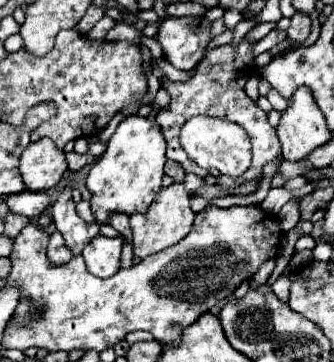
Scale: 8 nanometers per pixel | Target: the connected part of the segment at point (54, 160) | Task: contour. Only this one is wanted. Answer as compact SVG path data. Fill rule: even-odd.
M51 139L29 143L19 161L23 183L29 191L45 191L59 183L67 169L65 153Z

